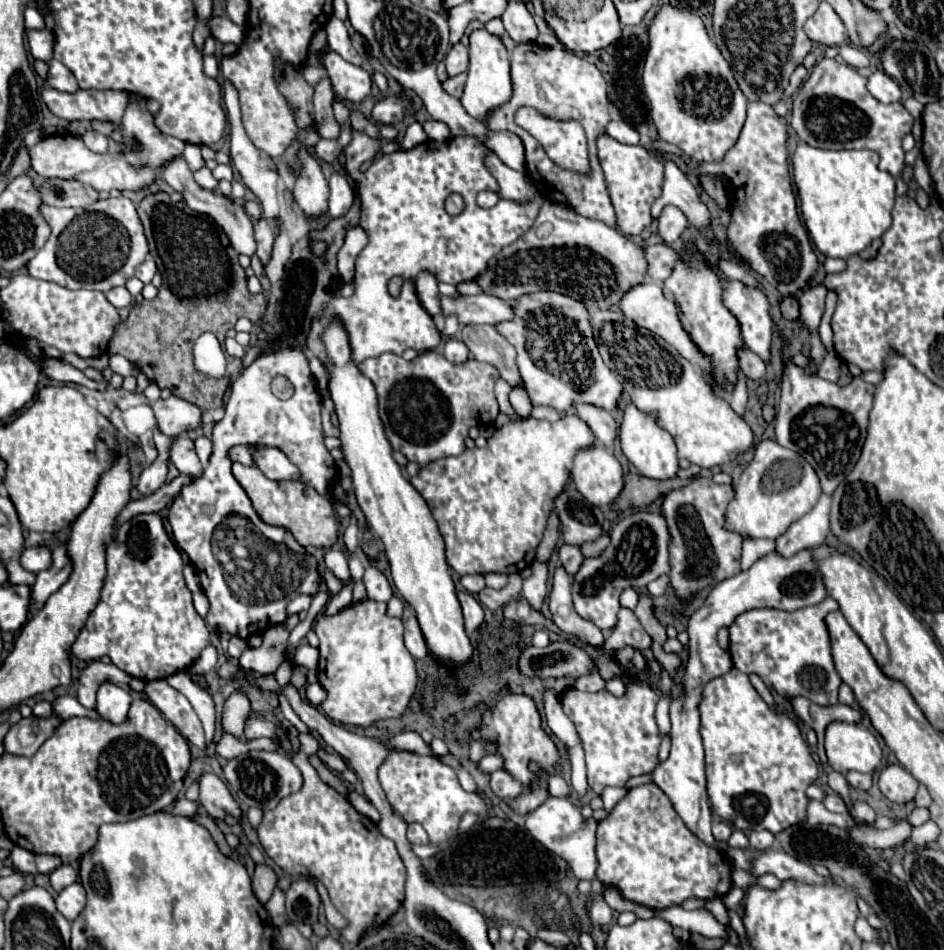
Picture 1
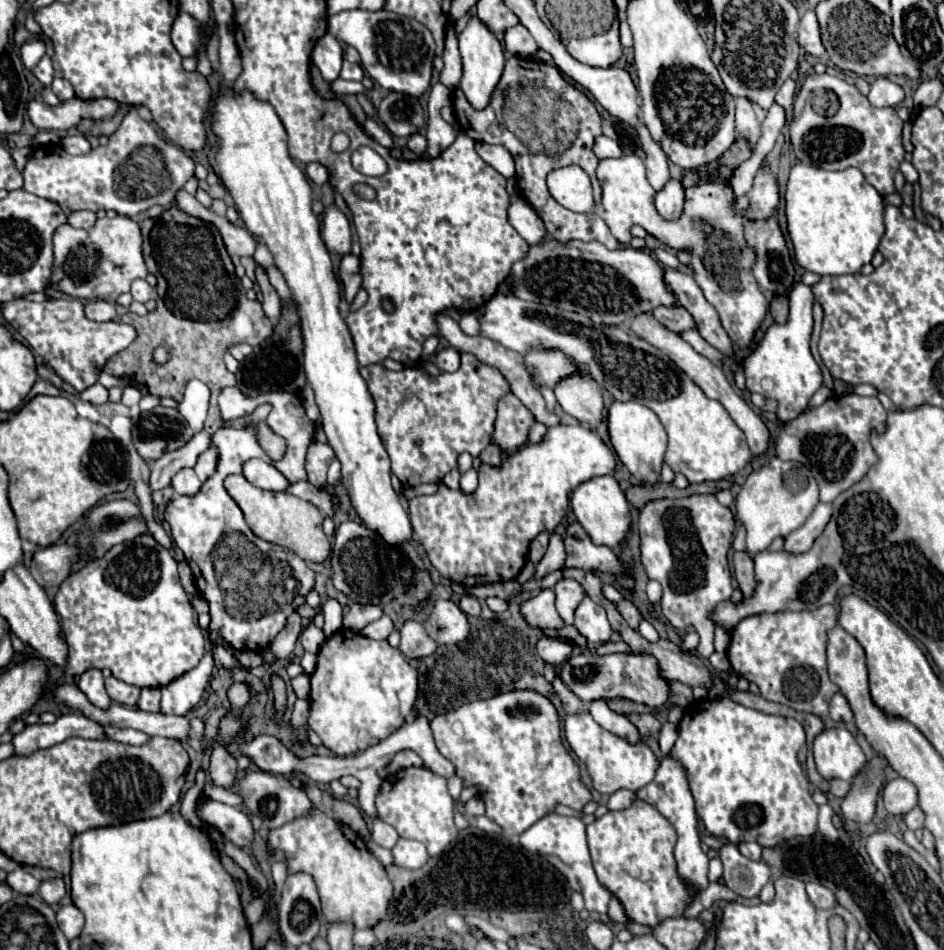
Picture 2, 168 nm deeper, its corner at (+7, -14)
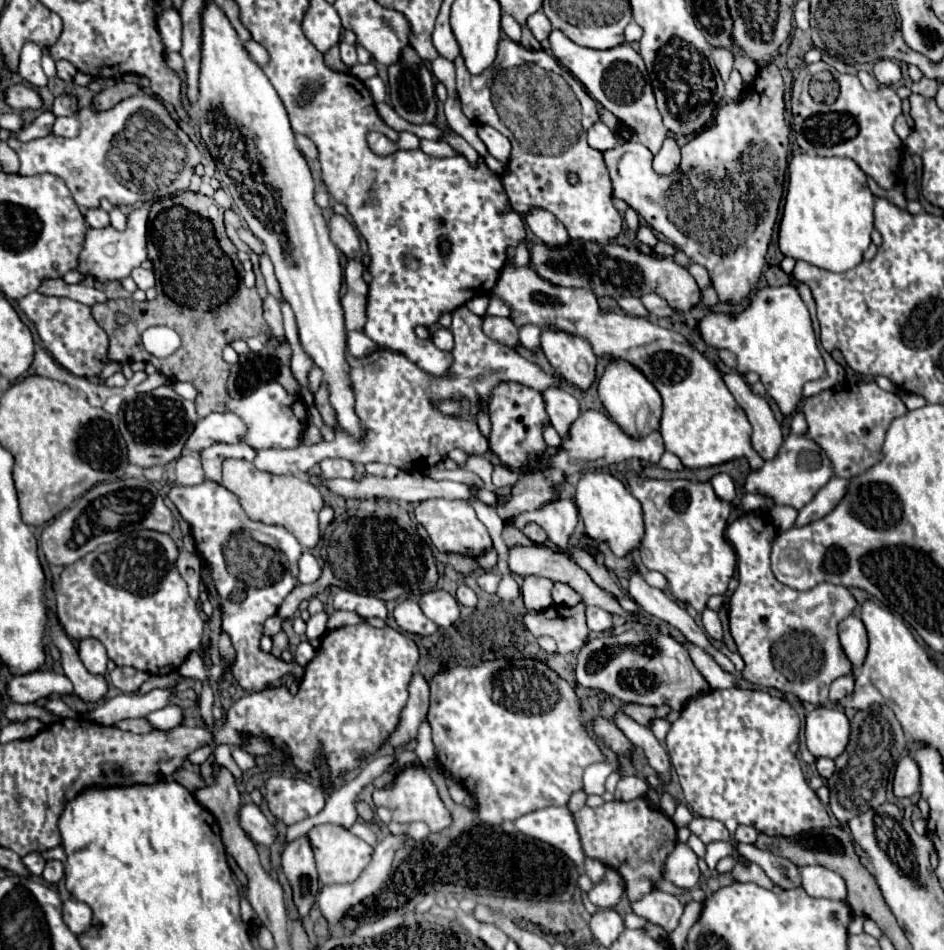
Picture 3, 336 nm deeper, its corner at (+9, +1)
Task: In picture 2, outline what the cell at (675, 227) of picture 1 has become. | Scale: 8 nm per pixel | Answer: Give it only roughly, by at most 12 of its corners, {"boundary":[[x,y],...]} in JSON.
{"boundary":[[669,181],[655,195],[663,219],[683,215],[683,187]]}

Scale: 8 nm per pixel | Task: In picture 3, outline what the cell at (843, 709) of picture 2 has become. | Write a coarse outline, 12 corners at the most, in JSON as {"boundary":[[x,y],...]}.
{"boundary":[[841,676],[831,684],[829,700],[837,700],[853,692],[853,676]]}

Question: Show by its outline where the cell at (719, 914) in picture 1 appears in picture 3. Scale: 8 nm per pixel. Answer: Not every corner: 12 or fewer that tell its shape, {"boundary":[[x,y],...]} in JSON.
{"boundary":[[653,890],[631,902],[637,916],[671,932],[679,924],[679,898]]}

